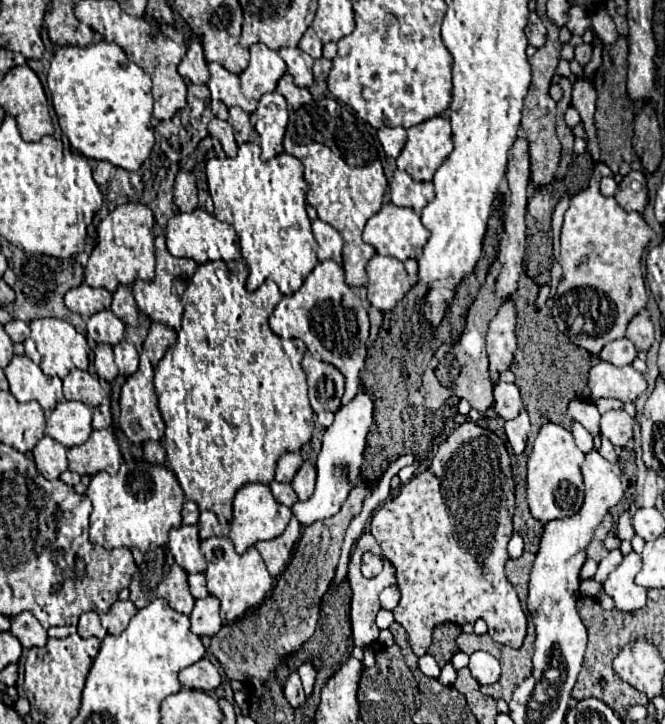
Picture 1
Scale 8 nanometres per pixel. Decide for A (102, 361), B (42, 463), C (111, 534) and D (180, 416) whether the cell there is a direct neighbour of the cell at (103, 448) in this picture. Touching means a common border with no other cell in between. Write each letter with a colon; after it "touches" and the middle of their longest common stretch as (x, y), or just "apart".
A: apart
B: touches (67, 459)
C: touches (108, 472)
D: apart

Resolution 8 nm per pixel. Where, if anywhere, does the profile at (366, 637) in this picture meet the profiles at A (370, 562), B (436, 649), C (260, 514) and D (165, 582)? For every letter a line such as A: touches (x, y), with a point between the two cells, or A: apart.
A: touches (361, 564)
B: apart
C: apart
D: apart

